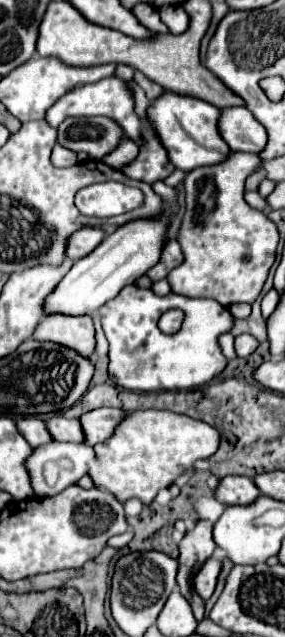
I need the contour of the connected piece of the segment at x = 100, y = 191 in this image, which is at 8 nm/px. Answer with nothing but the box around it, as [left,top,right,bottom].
[75,181,143,217]

